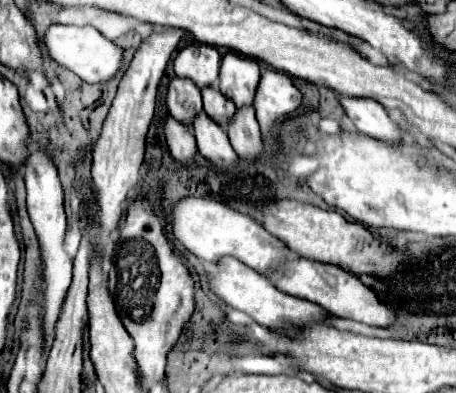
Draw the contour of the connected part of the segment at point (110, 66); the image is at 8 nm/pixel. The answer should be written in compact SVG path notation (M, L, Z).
M50 25L44 35L44 45L48 49L48 55L62 67L76 73L80 79L88 83L104 83L112 79L120 67L122 49L114 45L110 39L102 37L100 31L94 27L76 27L76 25Z

